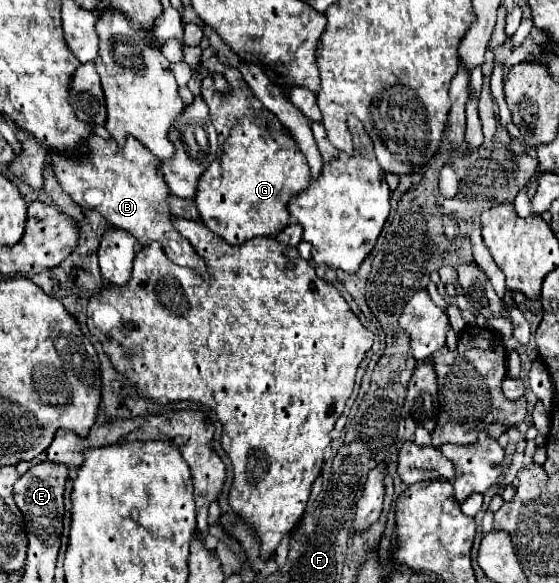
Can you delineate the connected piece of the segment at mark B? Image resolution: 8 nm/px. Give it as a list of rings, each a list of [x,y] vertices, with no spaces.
[[[97,135],[87,139],[87,143],[91,153],[83,157],[65,157],[59,153],[51,155],[55,175],[73,201],[85,209],[99,211],[111,227],[127,231],[143,247],[159,241],[165,255],[173,263],[189,267],[207,279],[207,265],[171,223],[171,209],[167,205],[169,187],[163,179],[163,173],[159,171],[159,159],[155,159],[155,155],[151,155],[137,139],[127,139],[123,151],[113,139],[105,141]]]

